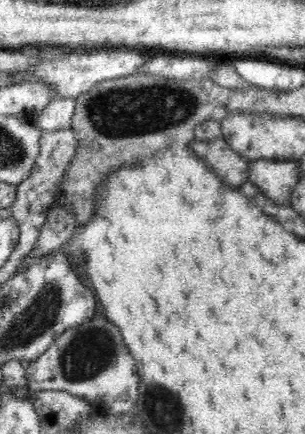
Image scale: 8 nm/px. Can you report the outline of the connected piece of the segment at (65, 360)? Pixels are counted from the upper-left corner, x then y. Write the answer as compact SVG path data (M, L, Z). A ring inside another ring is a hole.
M97 316L92 317L89 321L83 322L80 326L75 326L72 330L68 329L59 334L56 340L52 342L44 354L40 358L30 362L26 369L27 386L32 392L44 390L63 390L74 396L82 397L88 401L92 407L91 412L102 416L120 416L120 414L128 414L138 400L138 370L136 364L120 336L120 330L106 322L104 318Z

